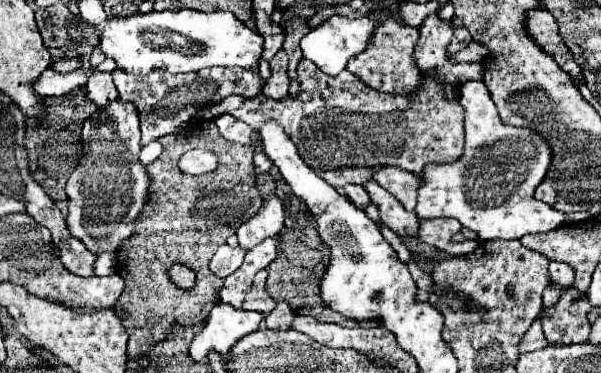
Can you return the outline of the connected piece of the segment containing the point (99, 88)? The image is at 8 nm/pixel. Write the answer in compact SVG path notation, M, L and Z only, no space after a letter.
M94 73L86 84L86 92L88 98L100 106L106 106L118 98L111 73Z

